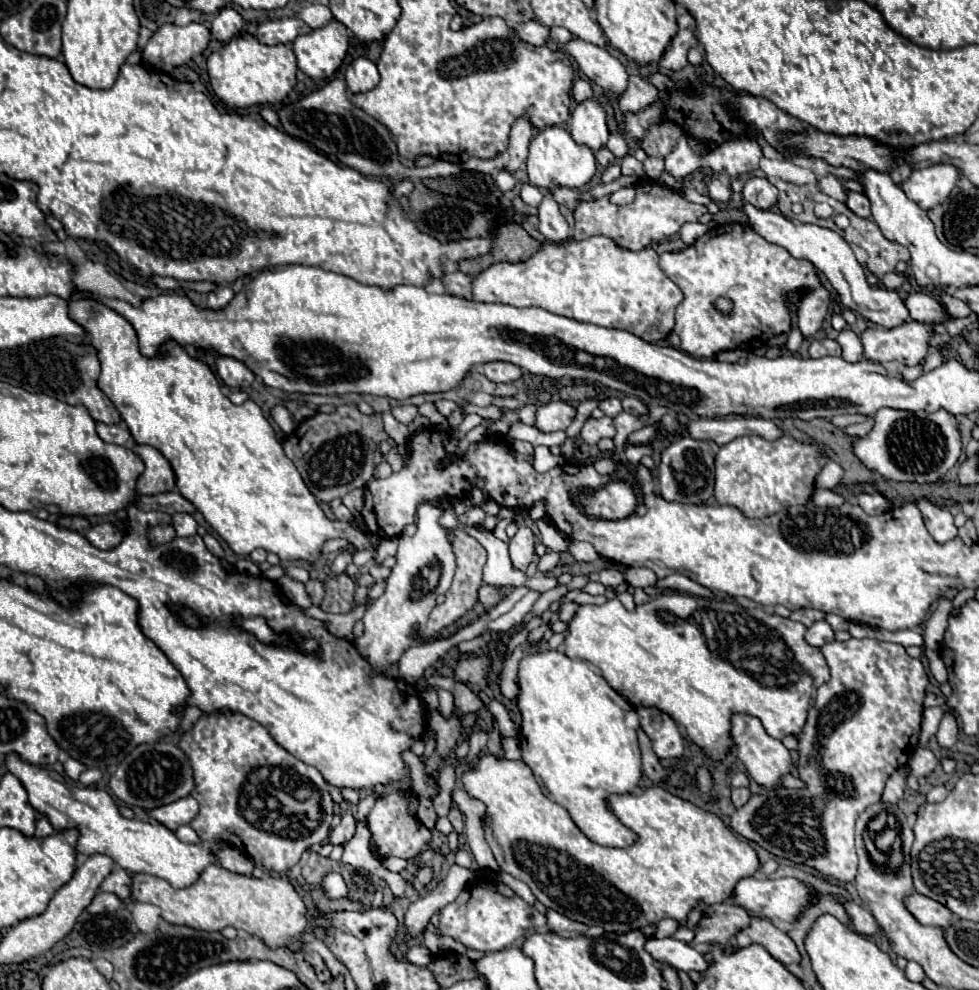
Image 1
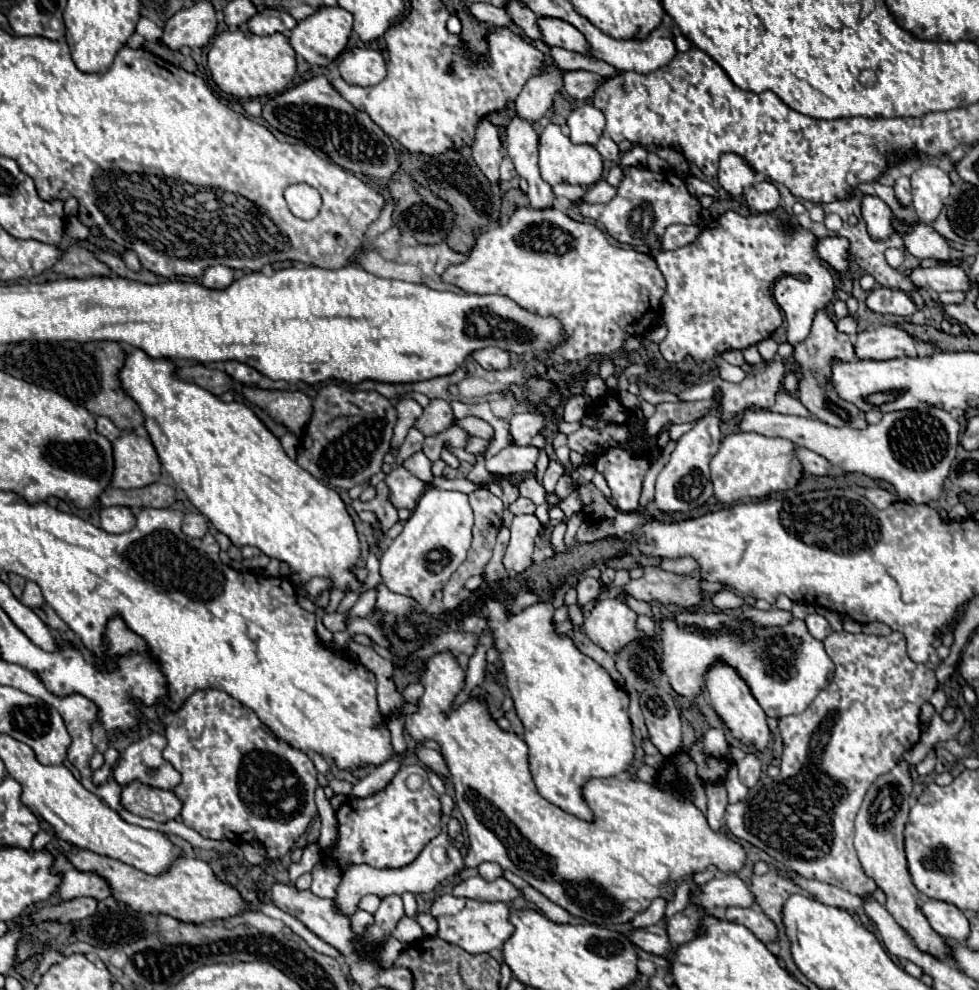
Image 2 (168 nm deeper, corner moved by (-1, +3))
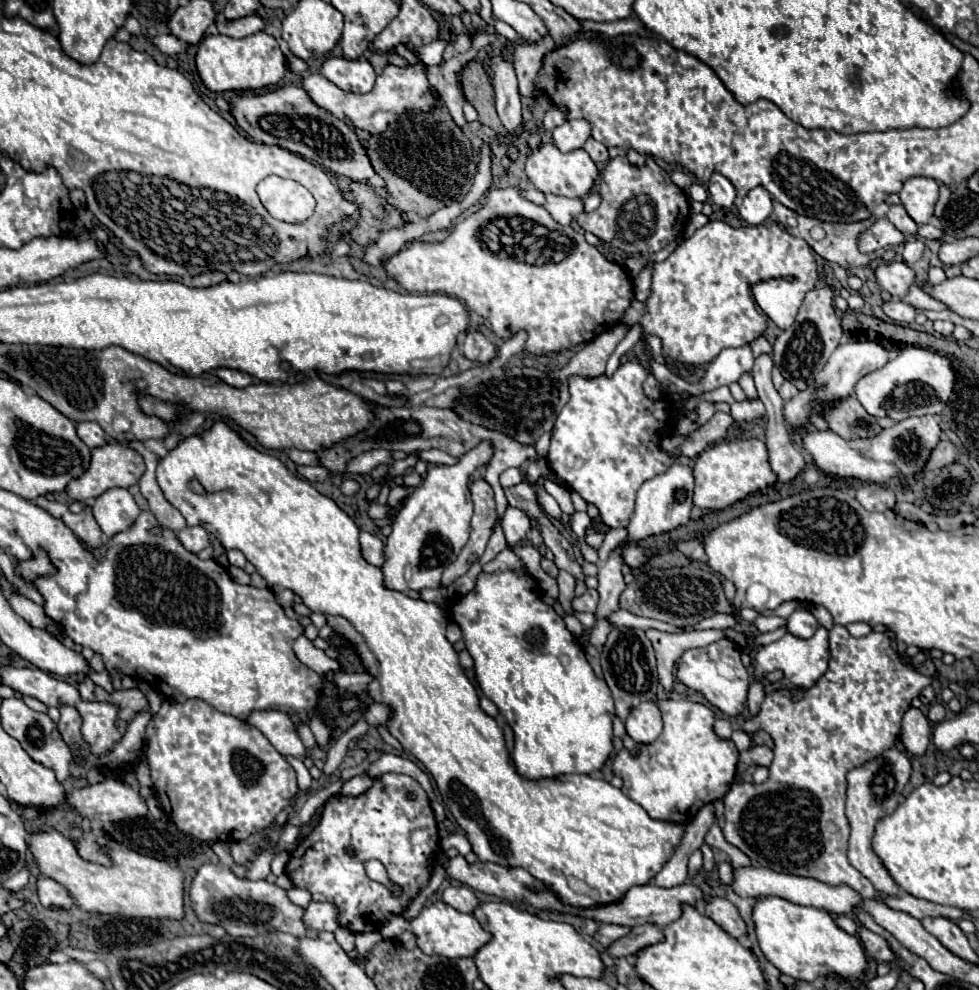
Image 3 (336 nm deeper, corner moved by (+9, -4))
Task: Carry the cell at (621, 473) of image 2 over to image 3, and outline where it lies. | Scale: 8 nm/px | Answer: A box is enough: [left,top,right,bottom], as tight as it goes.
[546,362,676,528]

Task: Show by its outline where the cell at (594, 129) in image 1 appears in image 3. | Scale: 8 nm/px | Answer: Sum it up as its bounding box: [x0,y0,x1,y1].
[552,120,592,152]

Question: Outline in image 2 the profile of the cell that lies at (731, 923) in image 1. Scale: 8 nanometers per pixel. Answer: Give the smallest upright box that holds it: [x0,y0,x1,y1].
[664,905,704,948]

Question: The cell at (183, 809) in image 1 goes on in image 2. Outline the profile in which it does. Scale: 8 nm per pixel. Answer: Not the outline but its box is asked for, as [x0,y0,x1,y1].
[120,781,182,821]

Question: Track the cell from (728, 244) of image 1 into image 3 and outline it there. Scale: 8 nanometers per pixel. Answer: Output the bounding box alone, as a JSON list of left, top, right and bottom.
[624,220,816,366]

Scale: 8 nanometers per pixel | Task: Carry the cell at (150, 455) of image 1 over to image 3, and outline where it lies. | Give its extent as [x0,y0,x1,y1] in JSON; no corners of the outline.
[66,442,146,502]

